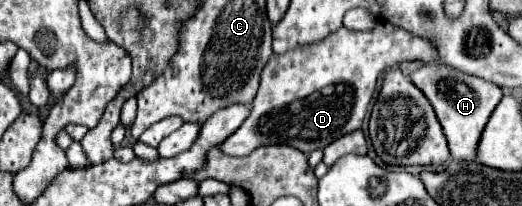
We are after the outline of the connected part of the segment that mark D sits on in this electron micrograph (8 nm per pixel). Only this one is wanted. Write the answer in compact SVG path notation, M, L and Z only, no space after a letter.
M378 21L372 31L350 31L342 27L330 37L318 41L318 45L308 45L306 49L292 49L290 53L282 55L274 53L266 63L266 69L262 71L260 89L254 97L250 117L226 141L222 141L218 149L230 157L246 157L262 145L290 145L302 153L324 149L338 137L360 129L366 117L368 103L376 91L378 77L388 67L416 59L422 63L430 63L434 57L436 49L430 45L430 41L414 37L412 33L398 29L396 25L390 25L386 21Z

